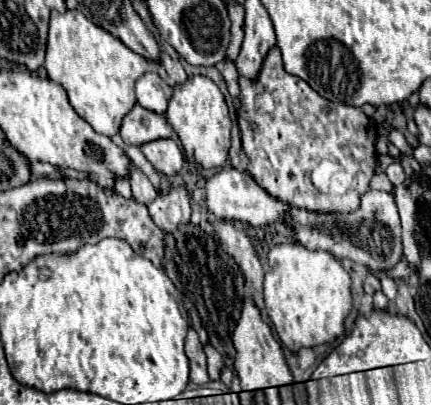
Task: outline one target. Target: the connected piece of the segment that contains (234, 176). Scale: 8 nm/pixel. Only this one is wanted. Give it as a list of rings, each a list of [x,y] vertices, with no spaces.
[[[226,167],[220,173],[208,177],[204,191],[204,207],[210,209],[210,213],[214,213],[218,219],[238,219],[254,227],[268,225],[274,219],[284,219],[284,213],[290,209],[290,205],[284,205],[282,201],[268,195],[248,173],[240,173],[234,167]]]

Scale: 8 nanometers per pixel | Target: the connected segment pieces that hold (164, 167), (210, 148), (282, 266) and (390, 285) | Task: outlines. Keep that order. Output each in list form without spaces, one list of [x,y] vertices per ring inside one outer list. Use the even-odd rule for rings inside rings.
[[[174,139],[150,141],[150,143],[142,145],[140,149],[146,155],[146,159],[156,167],[156,171],[162,175],[172,177],[184,165],[184,155],[182,155],[182,151]]]
[[[192,77],[182,85],[174,87],[174,95],[170,99],[166,119],[170,127],[176,131],[178,141],[186,153],[186,159],[190,163],[198,163],[204,169],[224,167],[230,151],[230,129],[232,121],[228,115],[226,101],[220,93],[220,89],[208,79],[208,77]]]
[[[300,243],[276,245],[274,249],[270,249],[268,261],[270,271],[266,273],[264,281],[264,299],[268,315],[276,325],[282,343],[296,353],[300,347],[314,347],[340,337],[344,333],[344,319],[352,309],[352,281],[348,271],[340,265],[340,261],[334,259],[328,251],[310,251]]]
[[[384,277],[382,279],[382,291],[388,297],[388,311],[392,313],[392,309],[394,309],[394,297],[396,297],[396,283],[394,283],[394,279]]]

